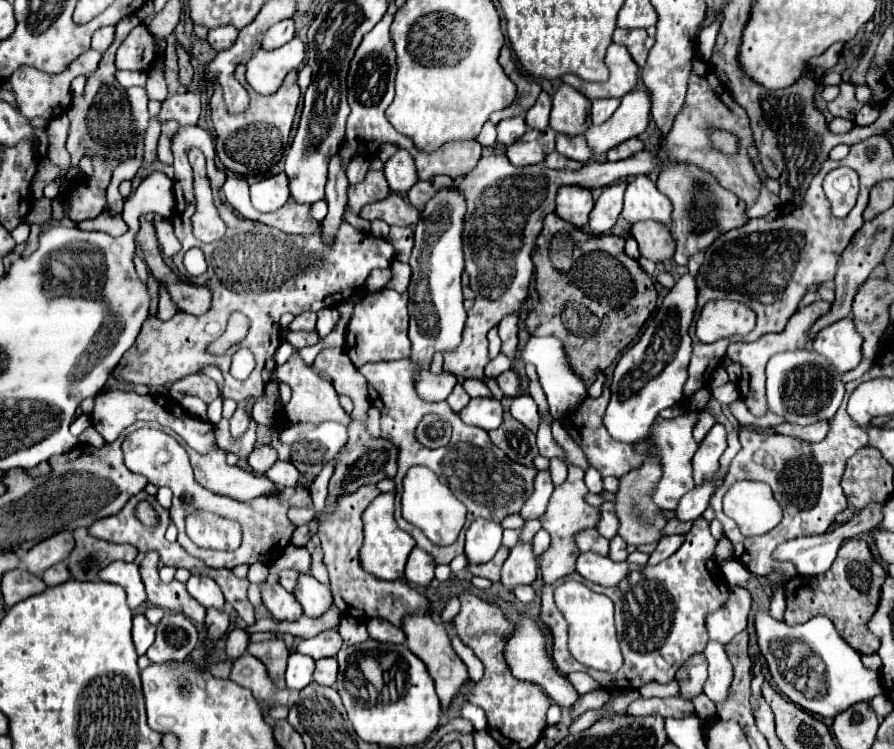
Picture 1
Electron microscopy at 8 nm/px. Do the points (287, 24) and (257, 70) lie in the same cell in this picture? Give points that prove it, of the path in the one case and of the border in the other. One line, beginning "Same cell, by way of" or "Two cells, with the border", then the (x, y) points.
Two cells, with the border (262, 48), (264, 48), (266, 51), (273, 51), (274, 49), (278, 49), (278, 47), (283, 47), (286, 43), (289, 43), (297, 35)

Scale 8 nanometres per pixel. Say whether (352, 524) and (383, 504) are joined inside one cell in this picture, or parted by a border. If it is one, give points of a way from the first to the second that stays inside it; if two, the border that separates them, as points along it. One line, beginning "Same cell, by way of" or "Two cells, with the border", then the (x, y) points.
Two cells, with the border (381, 492), (368, 505), (368, 508), (362, 515), (363, 543), (359, 550), (360, 563), (364, 571), (374, 575), (374, 577), (386, 581), (404, 579)

